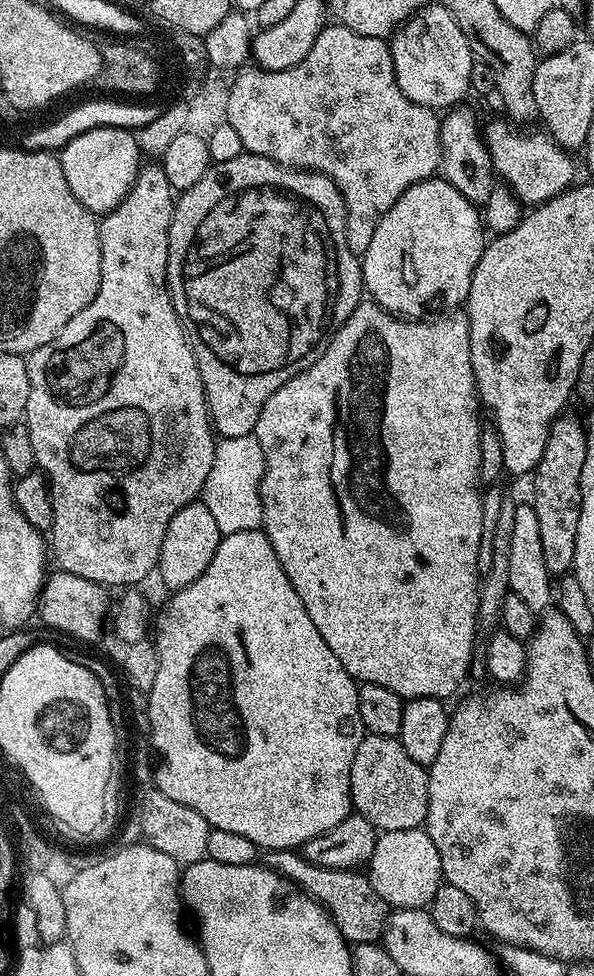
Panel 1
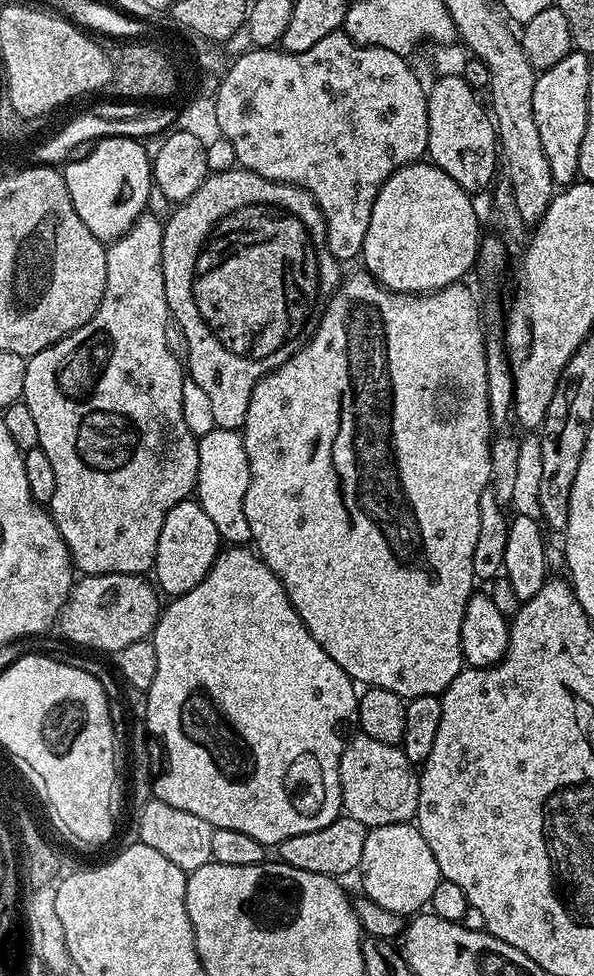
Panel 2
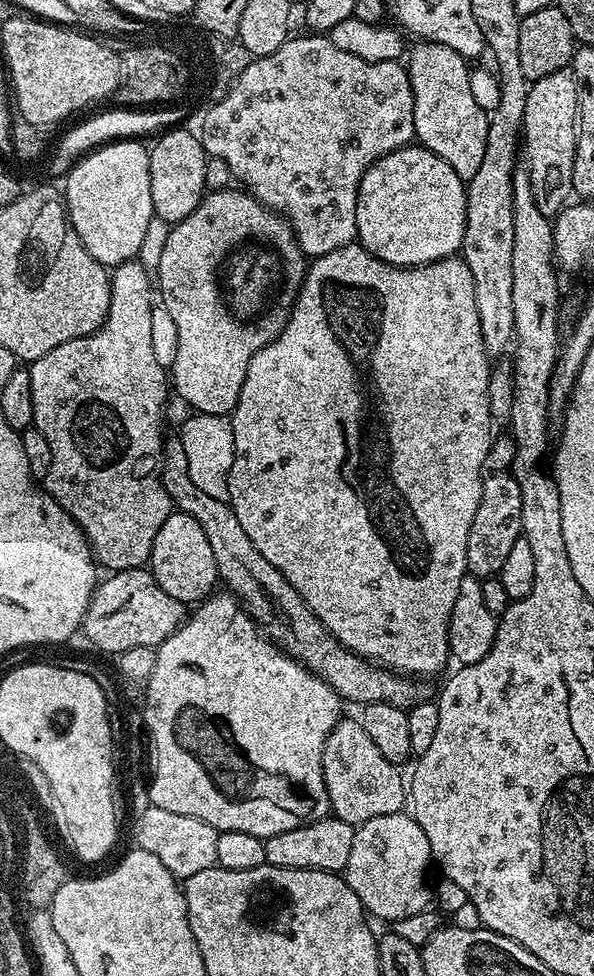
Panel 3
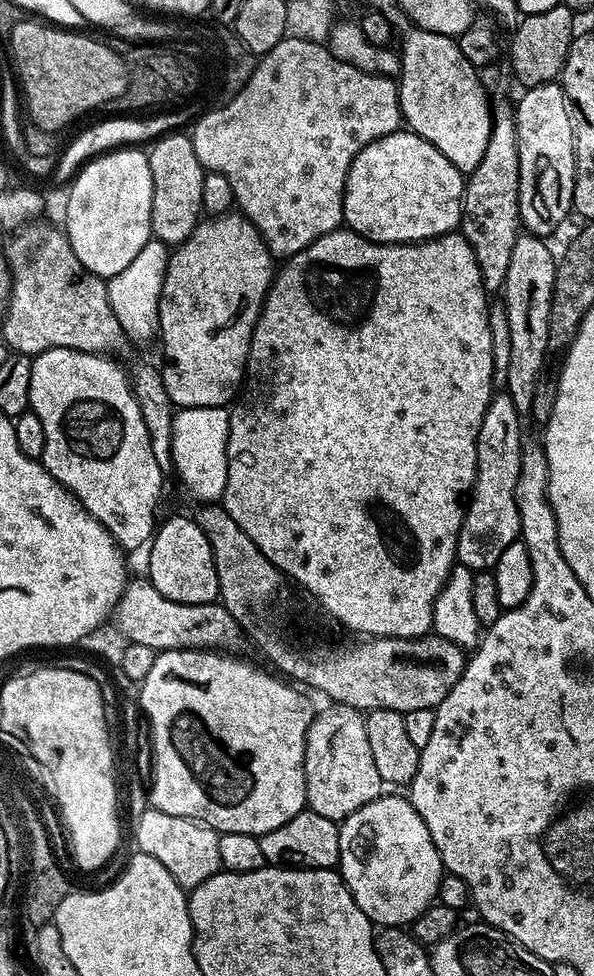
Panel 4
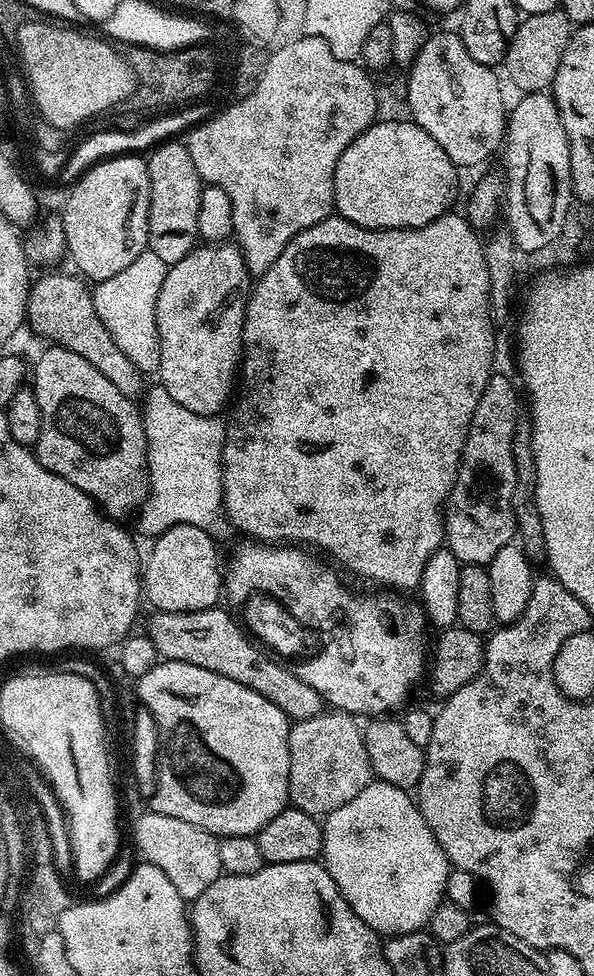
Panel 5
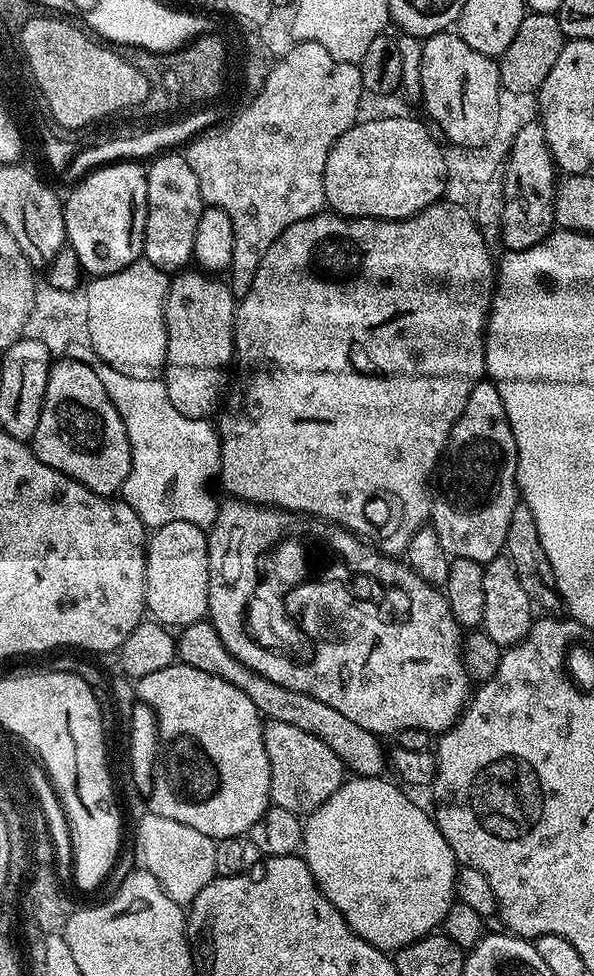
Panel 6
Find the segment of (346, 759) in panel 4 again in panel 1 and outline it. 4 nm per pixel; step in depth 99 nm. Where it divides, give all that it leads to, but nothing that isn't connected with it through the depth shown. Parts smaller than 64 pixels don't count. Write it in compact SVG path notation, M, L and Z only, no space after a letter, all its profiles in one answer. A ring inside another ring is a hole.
M365 735L363 742L358 746L358 754L354 754L354 766L350 766L350 794L352 795L352 806L355 815L366 818L366 822L370 822L380 832L393 832L394 830L410 830L411 828L421 827L428 813L428 770L425 765L414 762L414 758L410 758L410 754L406 754L406 750L402 750L399 739L394 736L373 736Z

